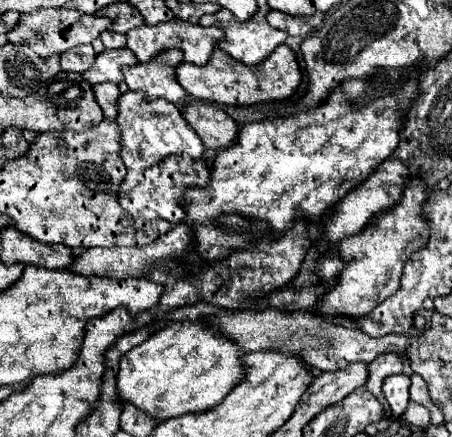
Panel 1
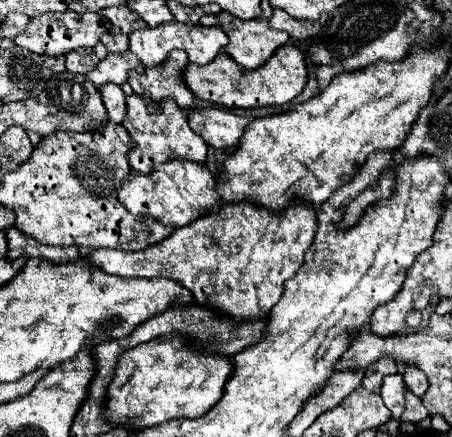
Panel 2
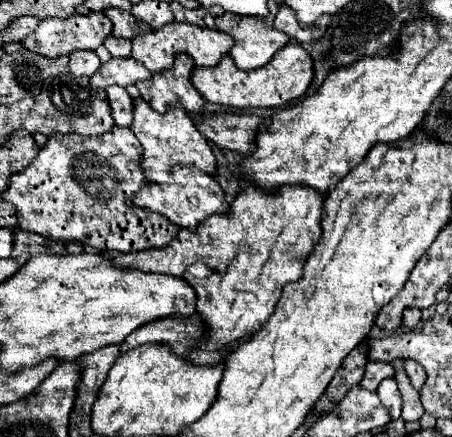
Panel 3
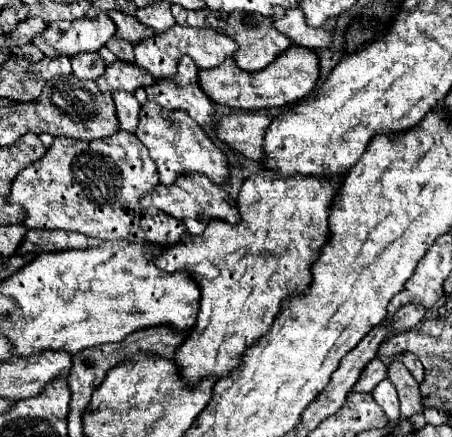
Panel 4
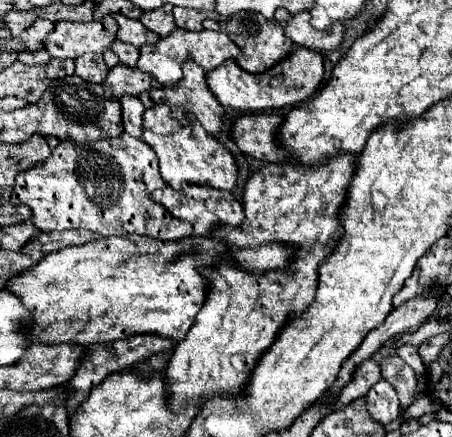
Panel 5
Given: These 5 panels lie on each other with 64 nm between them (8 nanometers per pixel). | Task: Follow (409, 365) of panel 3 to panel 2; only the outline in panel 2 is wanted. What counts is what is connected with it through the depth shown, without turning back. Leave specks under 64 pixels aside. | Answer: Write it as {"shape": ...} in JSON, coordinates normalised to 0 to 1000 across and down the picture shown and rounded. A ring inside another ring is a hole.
{"shape":[[[898,838],[894,847],[894,874],[898,883],[920,902],[920,906],[934,906],[947,888],[947,870],[942,870],[942,856],[920,842],[920,838]]]}

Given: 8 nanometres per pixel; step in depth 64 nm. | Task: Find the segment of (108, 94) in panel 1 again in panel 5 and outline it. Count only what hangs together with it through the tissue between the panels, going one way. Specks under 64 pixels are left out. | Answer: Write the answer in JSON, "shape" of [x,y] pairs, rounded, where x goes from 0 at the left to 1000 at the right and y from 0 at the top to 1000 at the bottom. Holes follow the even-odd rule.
{"shape":[[[274,220],[270,233],[270,275],[274,275],[274,302],[296,311],[296,316],[310,316],[314,320],[314,265],[323,256],[319,238],[301,224],[301,220]]]}

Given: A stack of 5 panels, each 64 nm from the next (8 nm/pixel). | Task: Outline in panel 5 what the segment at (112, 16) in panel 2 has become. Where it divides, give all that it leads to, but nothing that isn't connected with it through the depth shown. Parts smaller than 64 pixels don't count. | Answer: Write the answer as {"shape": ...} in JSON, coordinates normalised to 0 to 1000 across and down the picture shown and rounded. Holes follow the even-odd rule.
{"shape":[[[252,32],[252,41],[265,55],[261,92],[270,92],[279,101],[314,110],[319,101],[345,101],[354,92],[354,82],[323,69],[310,46],[292,46],[292,41],[279,41],[279,37],[265,37],[265,32]]]}

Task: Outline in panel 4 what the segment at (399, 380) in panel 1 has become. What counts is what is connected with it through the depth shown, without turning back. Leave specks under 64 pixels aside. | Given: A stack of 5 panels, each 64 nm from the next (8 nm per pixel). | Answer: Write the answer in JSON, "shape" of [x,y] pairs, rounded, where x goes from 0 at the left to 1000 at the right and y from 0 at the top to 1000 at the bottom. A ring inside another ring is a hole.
{"shape":[[[845,870],[819,902],[832,915],[832,924],[850,938],[858,961],[881,961],[881,943],[885,943],[881,902],[876,902],[876,888],[867,883],[863,870]]]}

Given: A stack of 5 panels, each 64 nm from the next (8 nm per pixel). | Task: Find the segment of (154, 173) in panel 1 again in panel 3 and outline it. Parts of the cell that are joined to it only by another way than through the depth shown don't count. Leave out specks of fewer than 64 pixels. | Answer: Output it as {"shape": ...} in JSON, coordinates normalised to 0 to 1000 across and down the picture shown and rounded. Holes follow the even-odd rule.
{"shape":[[[389,384],[381,398],[381,412],[372,421],[332,421],[305,439],[301,453],[292,453],[292,467],[310,476],[332,476],[341,485],[354,485],[376,508],[394,513],[398,522],[434,526],[460,494],[469,490],[504,490],[509,485],[509,458],[487,430],[487,421],[460,403],[456,394],[442,394],[434,384]]]}

